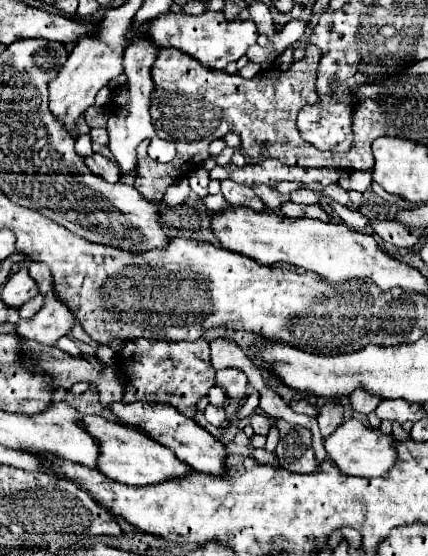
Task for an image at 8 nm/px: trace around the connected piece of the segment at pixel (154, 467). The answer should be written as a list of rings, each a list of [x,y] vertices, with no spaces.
[[[85,415],[83,425],[91,435],[95,435],[101,447],[97,469],[103,471],[103,475],[111,477],[113,481],[119,481],[131,487],[145,487],[145,485],[157,485],[169,479],[181,479],[195,473],[195,469],[191,465],[183,465],[183,461],[179,461],[175,453],[171,453],[171,449],[159,445],[155,439],[147,435],[141,435],[135,429],[129,429],[127,425],[121,425],[119,421],[107,421],[97,415]]]

